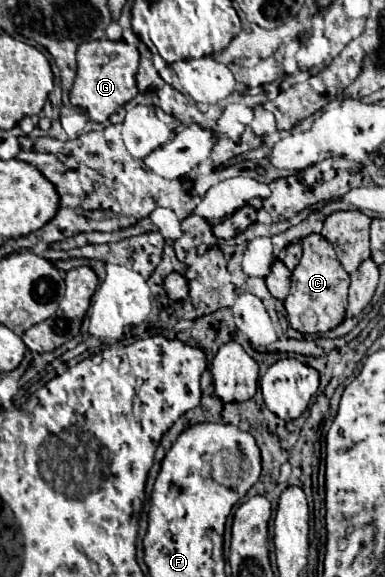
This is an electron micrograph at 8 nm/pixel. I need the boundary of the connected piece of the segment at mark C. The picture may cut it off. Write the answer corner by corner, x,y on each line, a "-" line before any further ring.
310,234
302,240
302,260
292,272
292,288
284,300
286,318
290,326
302,334
318,334
336,328
344,320
346,294
350,276
336,258
332,244
320,234

